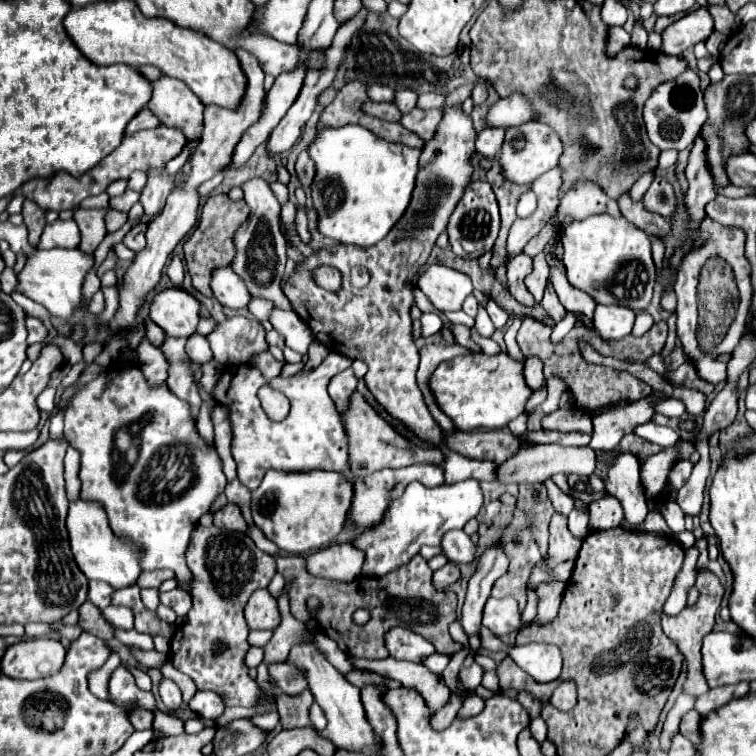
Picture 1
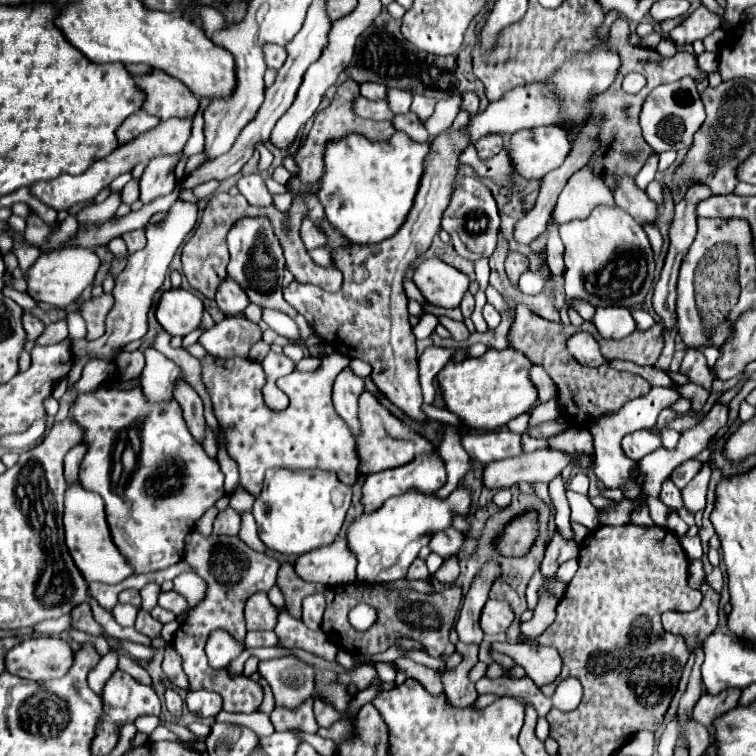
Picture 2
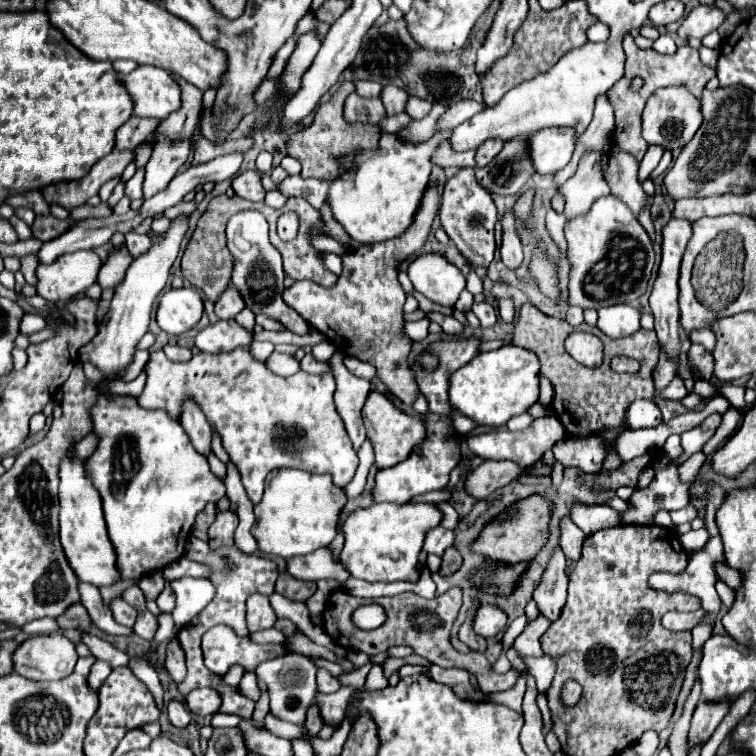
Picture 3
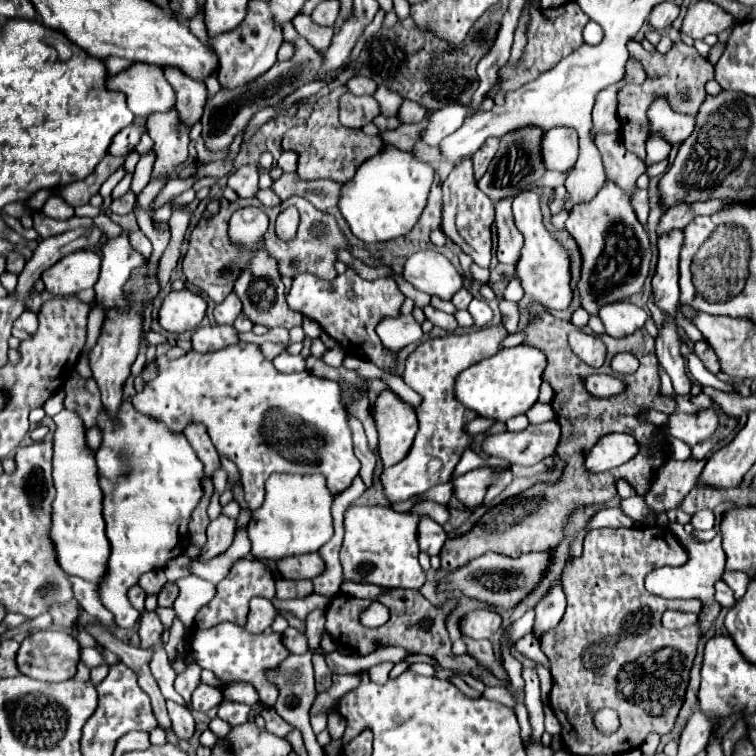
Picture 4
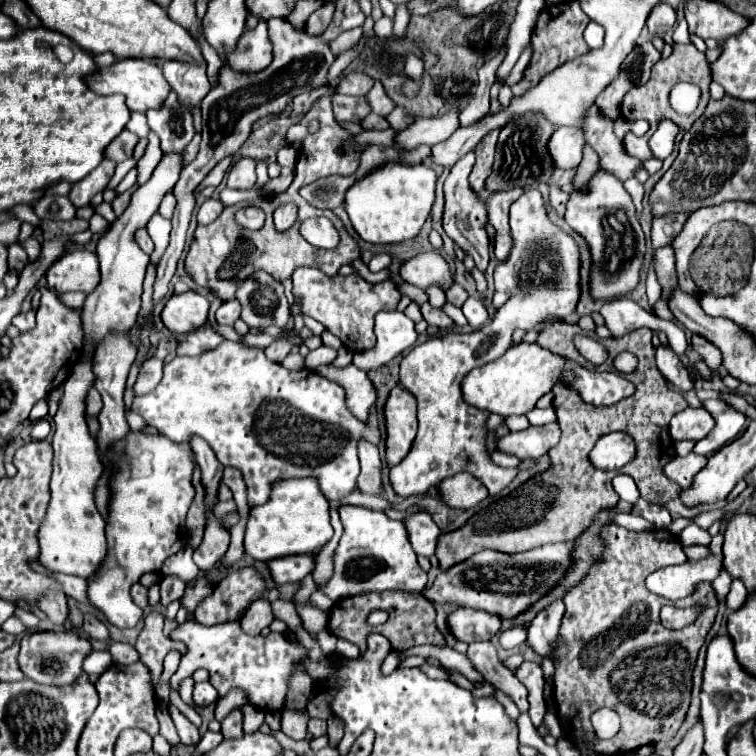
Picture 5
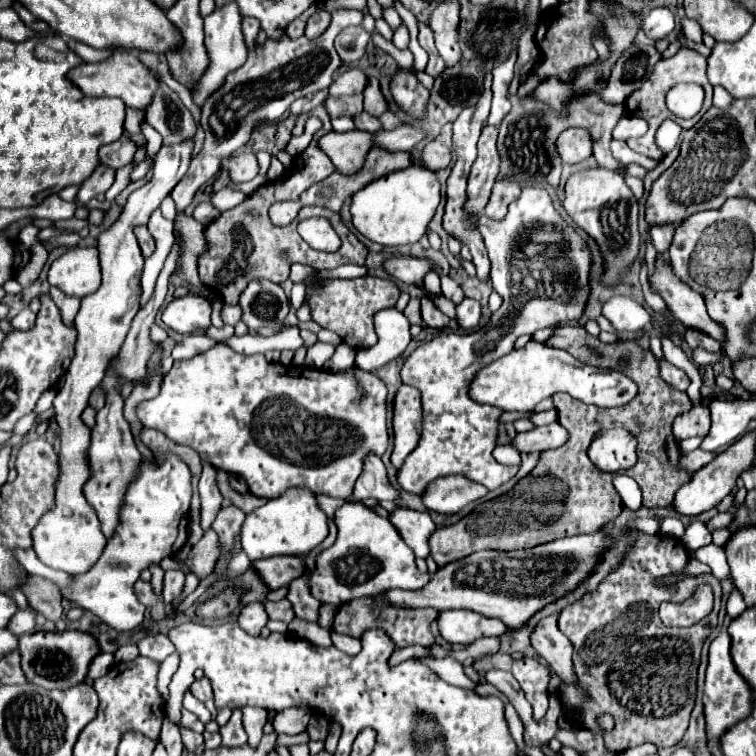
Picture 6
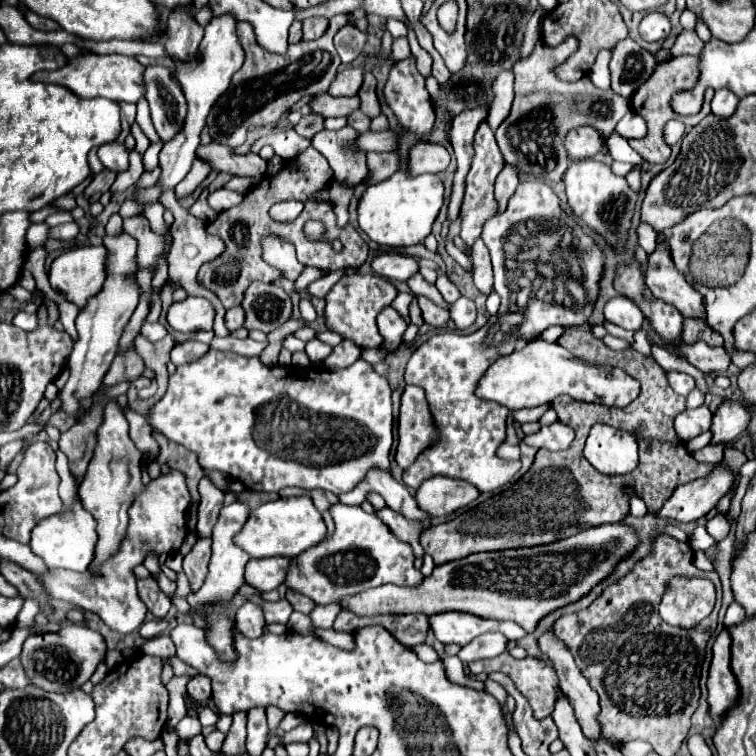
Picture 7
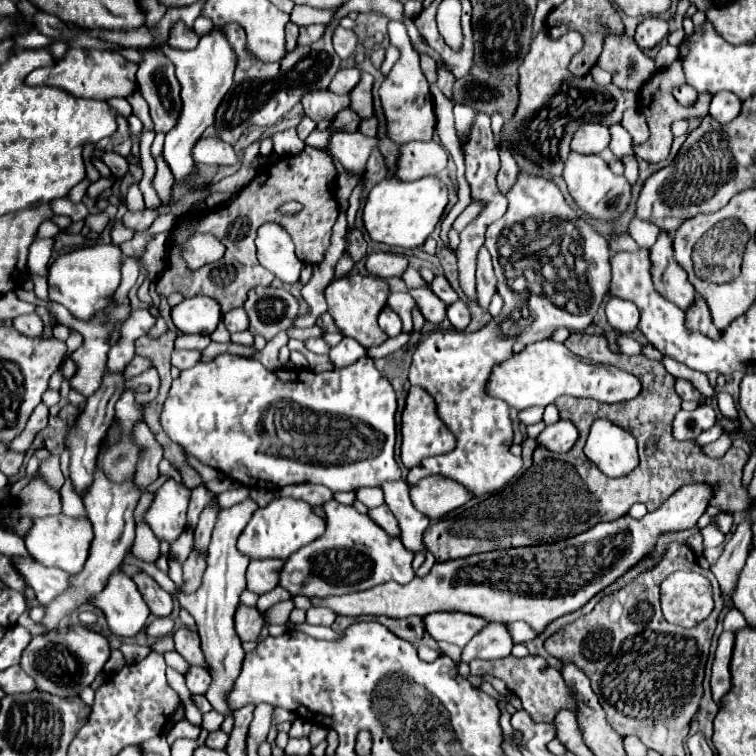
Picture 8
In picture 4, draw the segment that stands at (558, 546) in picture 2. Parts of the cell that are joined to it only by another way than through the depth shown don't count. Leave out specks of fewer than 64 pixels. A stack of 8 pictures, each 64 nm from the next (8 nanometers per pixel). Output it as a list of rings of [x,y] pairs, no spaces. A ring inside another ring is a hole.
[[[556,580],[554,586],[548,590],[548,594],[536,604],[536,622],[534,622],[534,632],[540,636],[548,628],[554,628],[566,608],[566,594],[562,590],[562,580]]]

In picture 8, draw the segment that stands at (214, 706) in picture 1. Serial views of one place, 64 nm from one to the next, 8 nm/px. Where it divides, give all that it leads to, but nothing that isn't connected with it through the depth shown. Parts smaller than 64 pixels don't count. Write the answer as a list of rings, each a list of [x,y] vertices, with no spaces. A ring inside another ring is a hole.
[[[192,666],[190,672],[186,674],[186,686],[190,688],[192,696],[198,696],[198,694],[202,696],[202,694],[206,694],[210,682],[212,682],[212,676],[210,676],[210,672],[206,672],[204,668]]]

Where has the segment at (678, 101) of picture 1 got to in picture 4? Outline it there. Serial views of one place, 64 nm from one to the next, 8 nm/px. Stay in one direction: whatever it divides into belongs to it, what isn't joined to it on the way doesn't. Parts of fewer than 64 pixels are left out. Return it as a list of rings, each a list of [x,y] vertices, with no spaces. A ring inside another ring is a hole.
[[[658,96],[648,108],[650,134],[660,134],[672,146],[682,144],[696,126],[696,118],[692,114],[676,112],[664,96]]]

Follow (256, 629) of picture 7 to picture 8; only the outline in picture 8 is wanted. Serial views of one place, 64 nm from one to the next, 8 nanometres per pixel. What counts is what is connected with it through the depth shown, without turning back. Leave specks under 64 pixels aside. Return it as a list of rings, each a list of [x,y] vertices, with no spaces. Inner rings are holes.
[[[240,604],[236,610],[236,632],[242,642],[254,642],[258,640],[262,626],[264,626],[264,616],[256,606],[244,606]]]

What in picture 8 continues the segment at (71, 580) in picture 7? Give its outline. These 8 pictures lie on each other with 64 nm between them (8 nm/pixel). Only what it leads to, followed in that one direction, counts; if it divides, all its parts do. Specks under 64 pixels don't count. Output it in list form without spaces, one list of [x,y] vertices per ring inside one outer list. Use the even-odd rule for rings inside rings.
[[[172,478],[166,480],[166,482],[156,490],[152,504],[150,504],[148,510],[144,512],[144,520],[146,520],[146,524],[150,526],[150,530],[156,534],[156,538],[158,538],[160,542],[166,540],[168,544],[172,544],[172,542],[176,542],[178,536],[184,532],[184,528],[186,528],[188,500],[190,500],[190,490],[188,490],[184,484],[180,484],[180,482],[172,480]],[[14,560],[20,576],[32,586],[38,602],[50,602],[70,588],[70,574],[60,568],[42,566],[36,560]],[[116,568],[110,574],[104,590],[92,596],[92,600],[88,600],[88,606],[104,612],[112,634],[130,638],[144,630],[144,622],[148,616],[146,604],[134,580],[124,574],[122,568]]]

